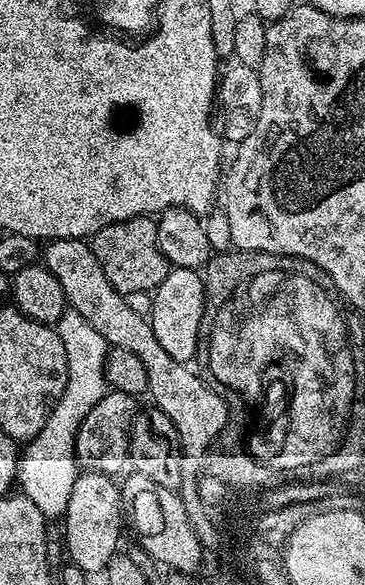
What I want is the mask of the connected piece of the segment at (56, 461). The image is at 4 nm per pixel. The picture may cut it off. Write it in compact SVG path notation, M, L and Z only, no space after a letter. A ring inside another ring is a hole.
M66 309L56 324L60 344L64 344L64 356L68 356L68 376L70 381L65 392L58 397L58 403L50 407L44 428L35 438L25 443L18 460L16 482L21 493L28 496L40 508L47 519L61 519L68 508L68 499L72 497L72 484L76 484L80 467L74 455L76 432L84 424L84 416L100 404L108 392L106 385L106 352L104 336L80 316L80 312Z

